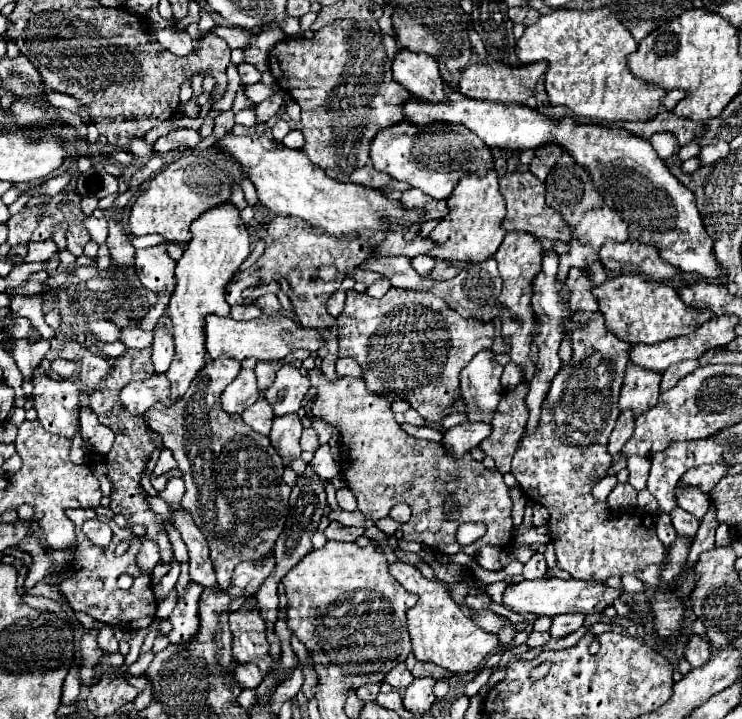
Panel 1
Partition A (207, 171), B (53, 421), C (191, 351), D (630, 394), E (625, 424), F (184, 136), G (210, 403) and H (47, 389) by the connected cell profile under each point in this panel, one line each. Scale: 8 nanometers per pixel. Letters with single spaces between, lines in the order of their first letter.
A
B H
C
D
E
F
G

